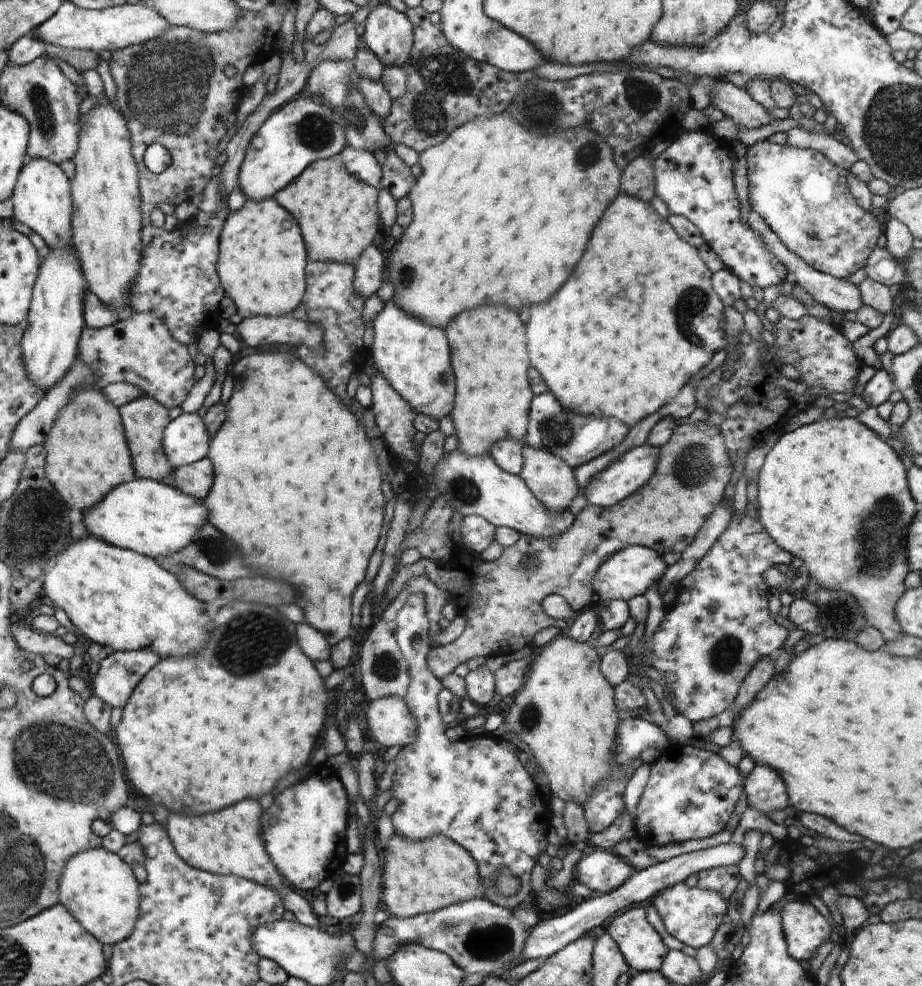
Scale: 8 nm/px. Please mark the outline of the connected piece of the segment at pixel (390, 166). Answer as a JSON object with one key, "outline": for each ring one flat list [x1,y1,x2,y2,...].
{"outline":[[390,151,386,153,386,161,381,169,382,178,378,188,391,191,396,200,406,197,415,184,410,167,394,151]]}

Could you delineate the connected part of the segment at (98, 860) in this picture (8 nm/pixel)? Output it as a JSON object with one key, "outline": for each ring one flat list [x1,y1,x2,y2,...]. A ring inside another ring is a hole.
{"outline":[[101,846,68,859,59,880,59,904,67,907,100,942,114,946,134,933,142,904,140,886,130,865]]}

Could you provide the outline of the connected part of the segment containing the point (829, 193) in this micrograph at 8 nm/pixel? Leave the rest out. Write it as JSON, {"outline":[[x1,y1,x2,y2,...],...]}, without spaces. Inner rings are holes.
{"outline":[[767,140,746,147,751,210,758,212,767,227,780,242,809,267,829,274,838,280,847,279,856,270,865,268,870,253,880,238,880,225,873,212,860,208,850,192,847,176,849,171,832,164,824,154,814,149,797,149,777,145]]}

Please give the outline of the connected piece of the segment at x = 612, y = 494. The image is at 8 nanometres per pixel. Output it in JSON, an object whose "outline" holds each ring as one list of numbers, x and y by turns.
{"outline":[[644,443,628,452,625,452,616,462,613,462,606,470,600,471,582,494,588,504,598,505,600,508,614,506,627,496,634,494,641,486,644,486,656,470,659,459,659,447]]}

